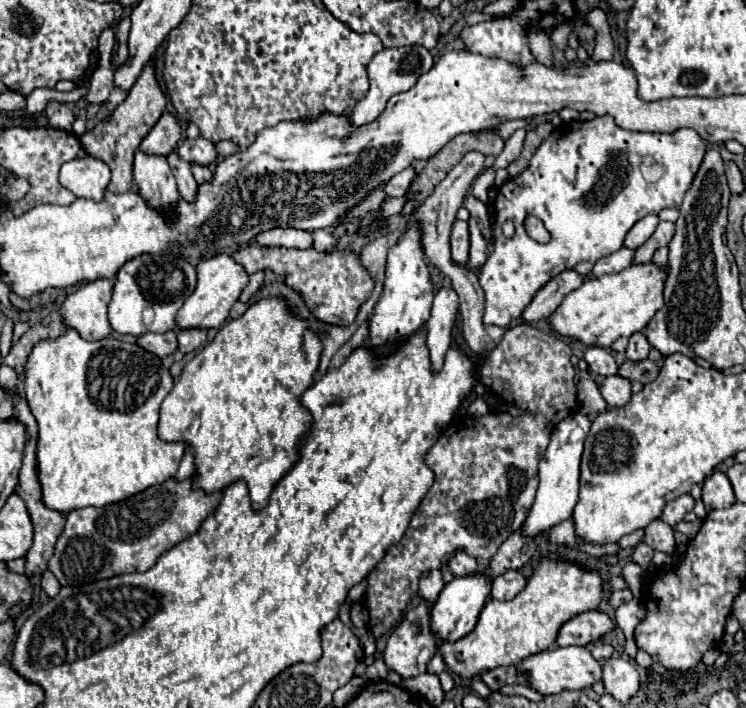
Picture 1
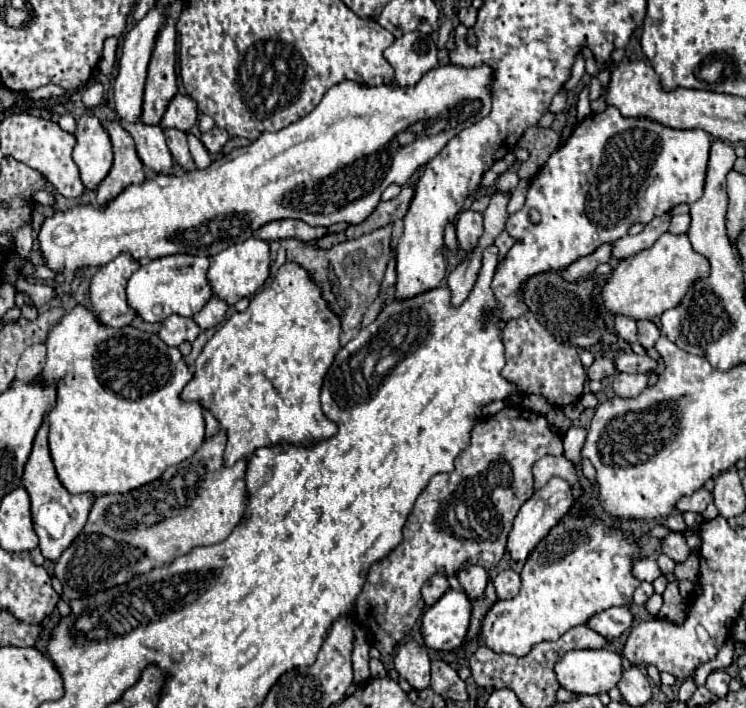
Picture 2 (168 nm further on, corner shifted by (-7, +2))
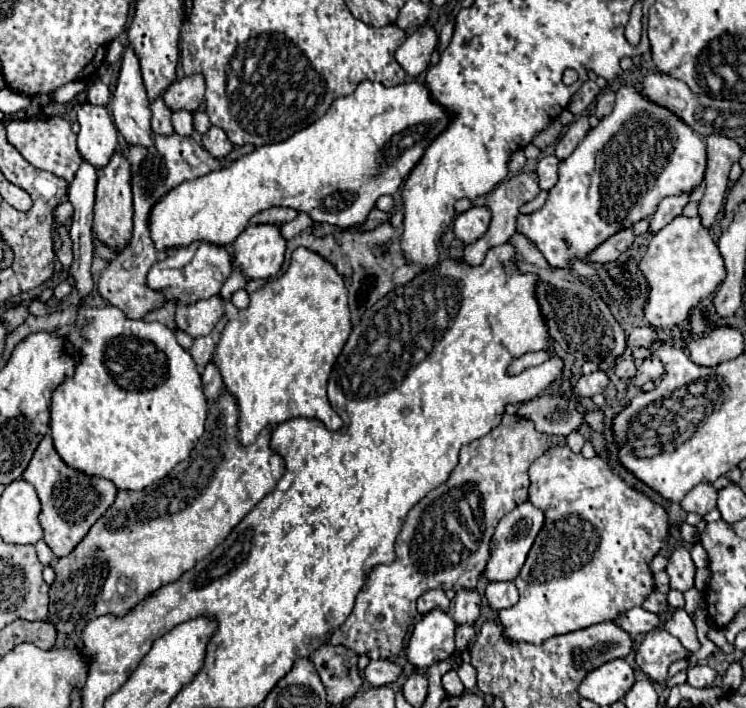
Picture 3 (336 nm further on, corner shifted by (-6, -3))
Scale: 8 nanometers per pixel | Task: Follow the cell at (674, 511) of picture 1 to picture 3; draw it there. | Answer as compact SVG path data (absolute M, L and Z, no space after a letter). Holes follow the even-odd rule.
M700 483L688 491L688 495L680 501L680 507L684 511L704 515L716 507L716 489L710 483Z

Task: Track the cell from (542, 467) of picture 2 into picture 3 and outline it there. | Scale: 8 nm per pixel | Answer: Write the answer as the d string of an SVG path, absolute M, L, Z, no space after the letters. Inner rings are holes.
M560 443L538 457L530 465L528 475L530 503L544 511L546 523L538 533L520 575L514 579L520 601L498 613L504 637L512 643L544 643L544 639L566 635L568 631L612 621L620 613L642 605L648 593L654 591L654 577L648 565L668 539L666 511L628 487L620 477L612 475L604 459L584 459L582 455L572 453L566 443Z

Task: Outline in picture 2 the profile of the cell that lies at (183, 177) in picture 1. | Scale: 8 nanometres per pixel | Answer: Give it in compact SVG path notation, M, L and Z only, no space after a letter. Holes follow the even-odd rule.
M165 128L163 134L167 138L167 146L169 146L171 154L173 154L173 160L183 170L193 170L195 164L193 164L193 158L189 154L189 148L187 148L187 136L185 136L185 132L181 132L177 128Z

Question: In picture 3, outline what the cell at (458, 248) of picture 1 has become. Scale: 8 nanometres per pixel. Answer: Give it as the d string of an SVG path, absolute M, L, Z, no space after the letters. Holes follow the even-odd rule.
M472 207L456 217L454 233L462 243L474 243L488 231L488 225L490 225L488 207Z

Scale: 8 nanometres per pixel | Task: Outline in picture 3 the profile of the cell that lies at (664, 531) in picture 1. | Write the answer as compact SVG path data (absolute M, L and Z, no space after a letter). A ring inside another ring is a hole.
M676 547L672 551L666 571L670 575L670 589L686 591L694 585L694 561L686 547Z

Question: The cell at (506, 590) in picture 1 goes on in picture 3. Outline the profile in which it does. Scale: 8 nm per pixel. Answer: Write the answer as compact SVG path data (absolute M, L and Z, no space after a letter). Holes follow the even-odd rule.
M496 581L488 583L486 587L486 599L492 609L508 609L518 603L518 589L512 581Z

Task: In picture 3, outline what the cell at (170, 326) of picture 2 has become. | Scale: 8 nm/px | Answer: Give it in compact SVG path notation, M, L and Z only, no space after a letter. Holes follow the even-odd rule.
M210 297L206 301L198 301L194 305L178 305L176 307L176 327L190 337L208 335L218 319L224 313L224 305L220 297Z

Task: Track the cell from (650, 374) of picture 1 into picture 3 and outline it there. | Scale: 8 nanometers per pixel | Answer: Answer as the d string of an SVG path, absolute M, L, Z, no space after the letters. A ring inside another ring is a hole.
M618 359L618 363L616 363L616 367L614 367L614 371L616 371L616 375L618 377L622 377L622 379L630 379L630 377L634 377L636 375L636 365L634 365L634 359Z

